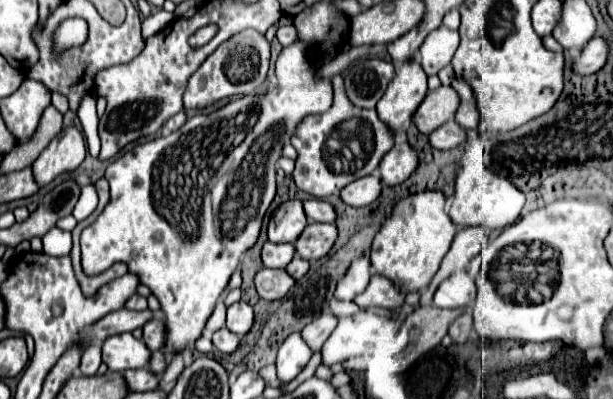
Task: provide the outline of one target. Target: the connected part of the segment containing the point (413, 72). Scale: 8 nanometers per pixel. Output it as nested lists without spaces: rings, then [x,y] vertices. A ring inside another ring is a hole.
[[[415,58],[403,62],[393,80],[387,86],[387,92],[377,104],[377,114],[387,126],[393,126],[395,134],[403,134],[403,128],[409,126],[415,106],[423,102],[427,94],[427,74],[417,64]]]

